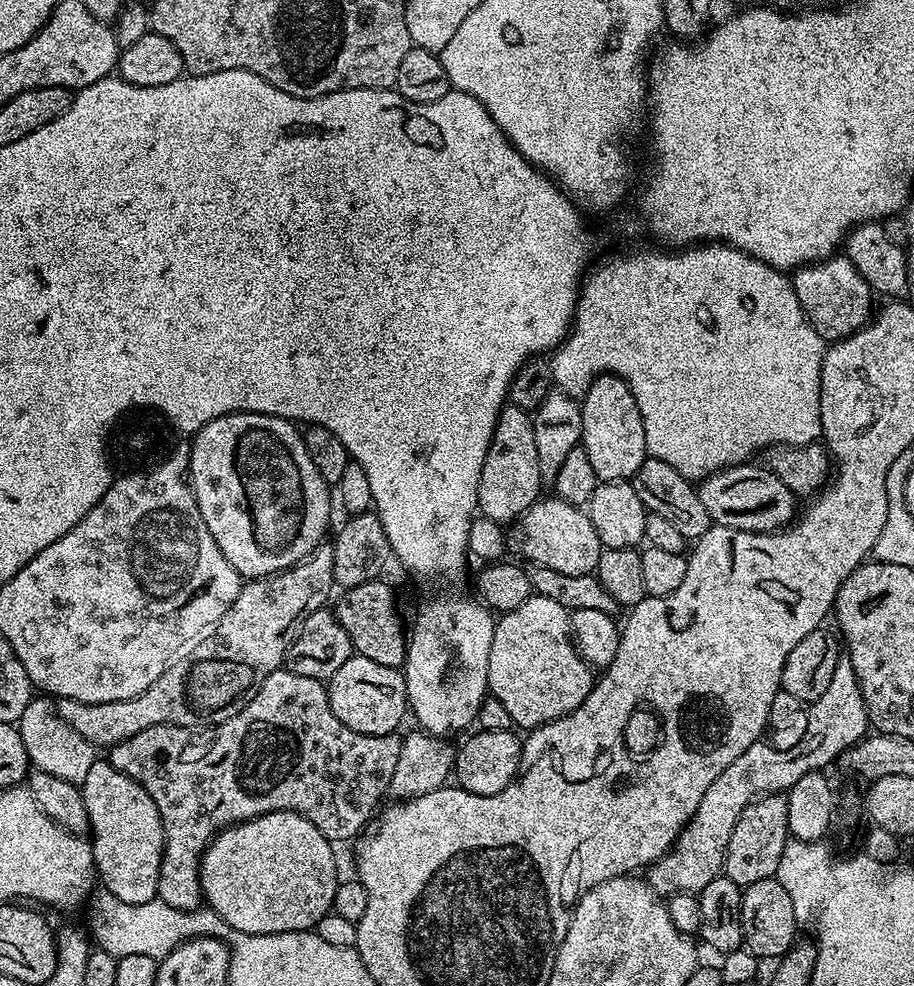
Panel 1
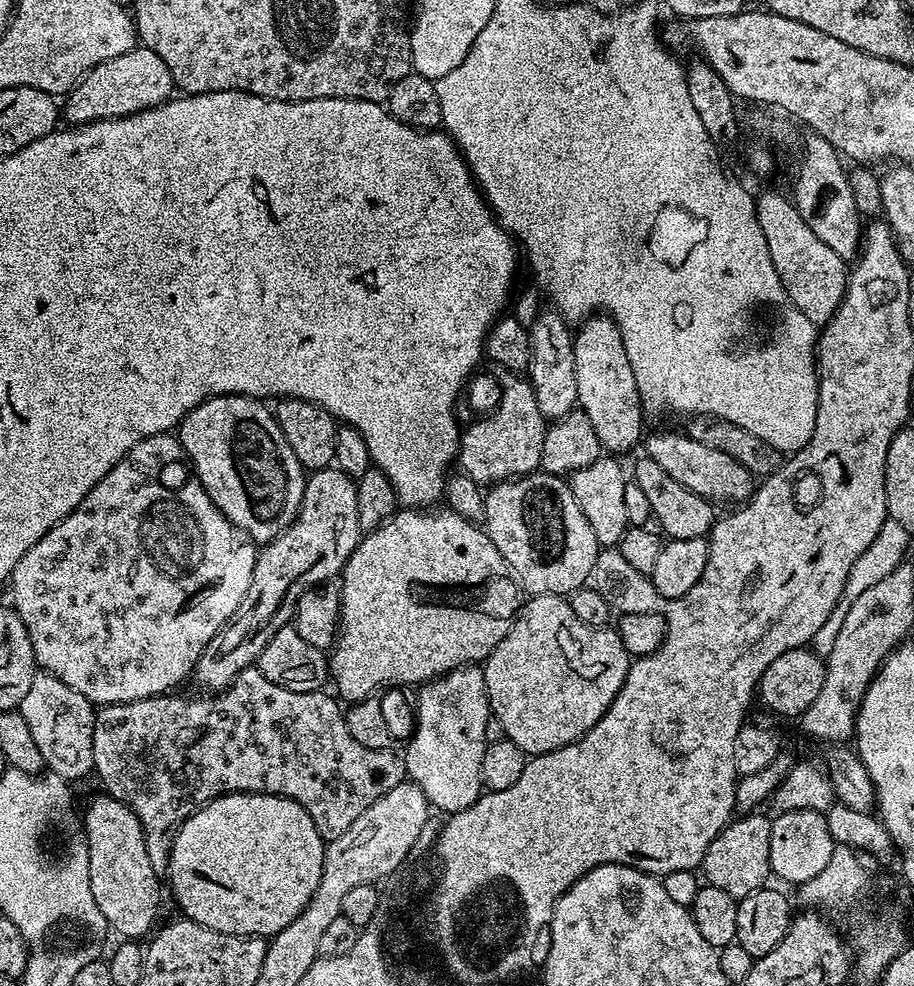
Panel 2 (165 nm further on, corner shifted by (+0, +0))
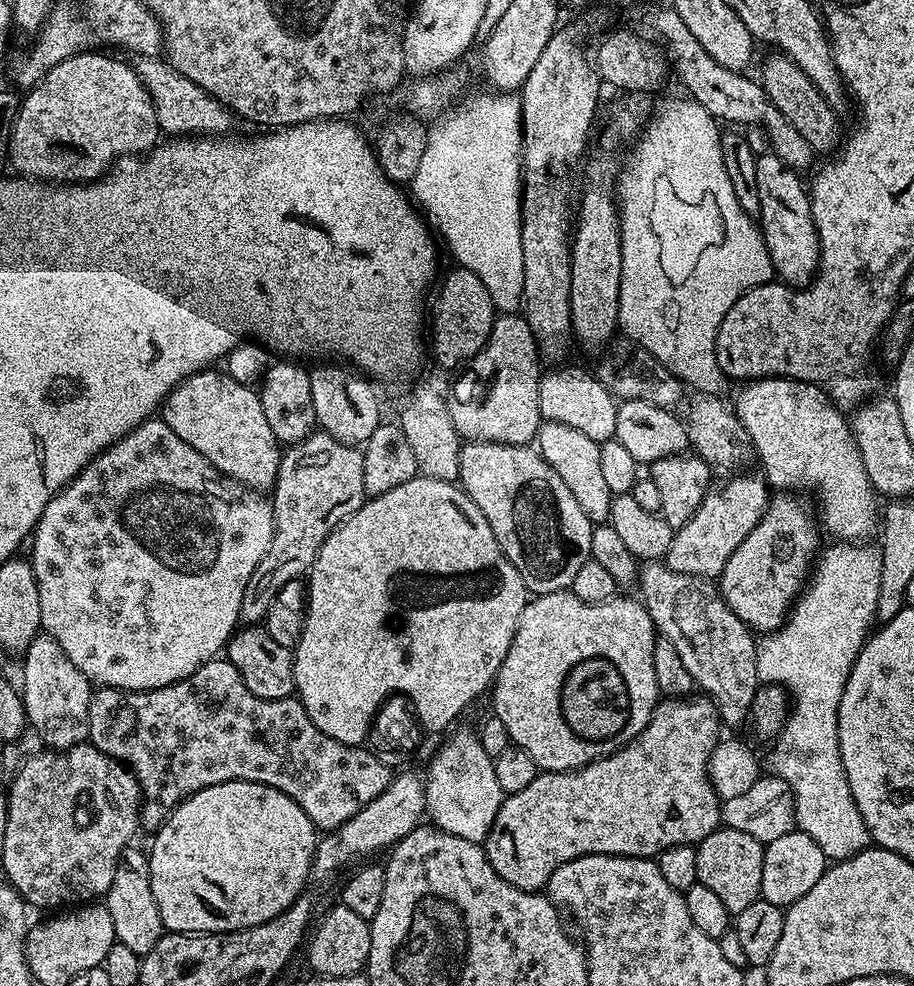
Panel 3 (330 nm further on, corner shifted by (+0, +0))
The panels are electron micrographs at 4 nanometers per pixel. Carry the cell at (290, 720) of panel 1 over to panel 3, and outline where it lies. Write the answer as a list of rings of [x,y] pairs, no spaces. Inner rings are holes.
[[[217,658],[206,662],[202,666],[198,666],[198,670],[194,670],[194,674],[190,674],[182,682],[174,682],[170,686],[162,686],[149,692],[123,692],[120,688],[97,687],[90,698],[88,740],[98,750],[102,750],[110,758],[119,760],[135,774],[136,780],[140,784],[142,797],[140,823],[145,829],[148,827],[149,830],[159,828],[183,800],[190,798],[198,790],[202,790],[206,786],[218,786],[222,782],[234,782],[235,780],[258,782],[282,790],[282,794],[294,798],[294,802],[298,802],[298,806],[302,806],[302,810],[306,810],[306,814],[314,827],[318,830],[331,830],[342,826],[342,822],[354,818],[354,814],[358,814],[358,810],[362,810],[362,806],[374,802],[374,798],[378,798],[378,794],[382,794],[382,790],[388,788],[394,775],[393,769],[388,769],[374,753],[367,752],[367,747],[343,744],[326,734],[322,734],[322,730],[318,730],[318,726],[314,726],[314,722],[310,722],[310,718],[306,714],[306,710],[300,705],[299,699],[287,696],[281,700],[263,700],[250,694],[250,690],[246,690],[246,682],[242,682],[242,674],[238,674],[238,670],[234,670],[234,666],[226,658]]]

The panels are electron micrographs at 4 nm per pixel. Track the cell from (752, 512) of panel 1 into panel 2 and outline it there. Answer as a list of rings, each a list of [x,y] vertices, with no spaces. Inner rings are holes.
[[[683,431],[680,432],[656,432],[652,437],[649,435],[646,455],[654,458],[674,482],[682,482],[686,490],[694,490],[702,498],[711,500],[713,505],[732,504],[728,506],[739,506],[752,497],[758,484],[751,472],[746,471],[730,454],[722,454],[722,450],[710,450],[702,442],[694,442]]]

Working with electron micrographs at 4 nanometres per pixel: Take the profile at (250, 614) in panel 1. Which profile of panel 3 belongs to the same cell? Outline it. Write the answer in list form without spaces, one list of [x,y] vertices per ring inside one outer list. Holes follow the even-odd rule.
[[[315,431],[302,442],[291,445],[281,455],[276,482],[270,492],[272,505],[272,521],[274,534],[262,562],[250,574],[250,582],[246,582],[246,594],[242,594],[240,619],[245,625],[256,626],[263,621],[270,610],[270,602],[286,586],[286,582],[303,577],[312,563],[316,561],[322,542],[326,542],[329,532],[332,532],[350,514],[354,514],[365,502],[364,483],[362,482],[362,451],[351,444],[343,444],[330,434]]]

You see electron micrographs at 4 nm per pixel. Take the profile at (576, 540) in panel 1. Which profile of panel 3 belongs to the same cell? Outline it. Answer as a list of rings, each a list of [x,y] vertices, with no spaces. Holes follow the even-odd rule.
[[[464,442],[460,445],[461,468],[458,483],[464,492],[482,510],[486,522],[490,522],[490,530],[494,530],[494,538],[498,538],[498,546],[506,554],[506,558],[522,574],[522,582],[532,594],[550,594],[571,589],[578,570],[591,554],[591,534],[593,523],[586,514],[582,514],[582,506],[578,506],[574,494],[554,474],[552,467],[541,458],[535,447],[522,444],[495,444],[494,442]]]

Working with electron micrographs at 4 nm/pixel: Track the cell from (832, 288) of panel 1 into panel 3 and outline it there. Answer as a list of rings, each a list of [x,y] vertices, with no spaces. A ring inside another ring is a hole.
[[[768,150],[757,155],[758,195],[762,202],[758,227],[764,235],[766,250],[772,259],[772,271],[789,288],[807,288],[820,270],[820,235],[812,217],[812,197],[800,181],[801,173],[786,166],[782,158]]]

